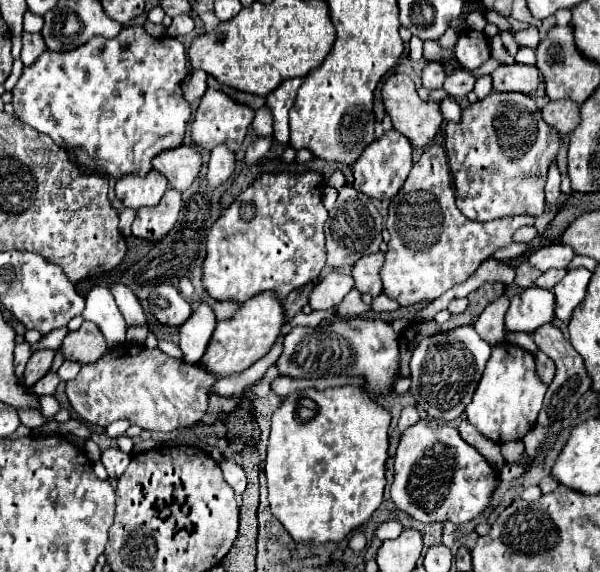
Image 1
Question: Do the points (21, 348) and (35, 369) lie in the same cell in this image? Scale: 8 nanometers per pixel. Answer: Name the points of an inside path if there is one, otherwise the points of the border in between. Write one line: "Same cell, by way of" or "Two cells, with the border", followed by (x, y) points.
Two cells, with the border (21, 382), (23, 380), (26, 365), (28, 364), (30, 357), (32, 356), (33, 350)

